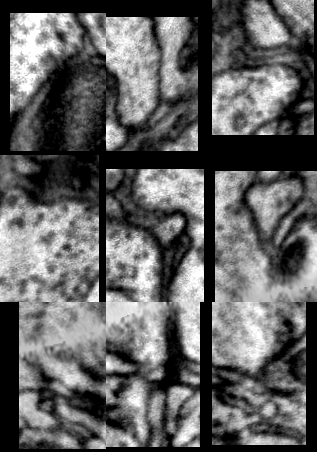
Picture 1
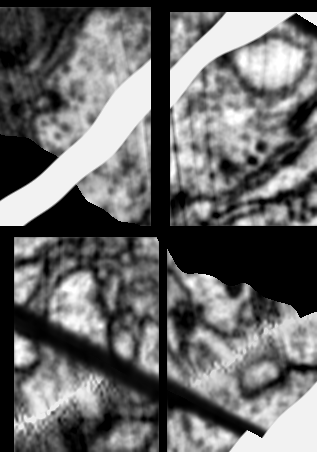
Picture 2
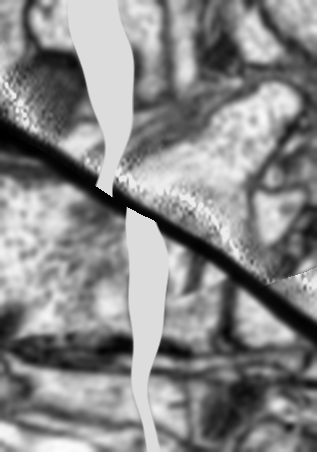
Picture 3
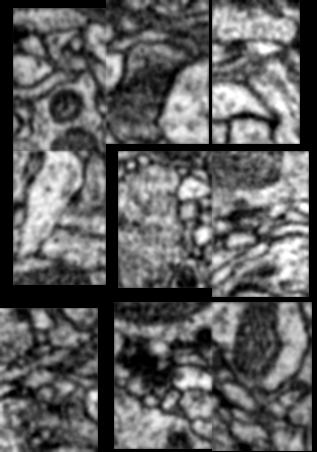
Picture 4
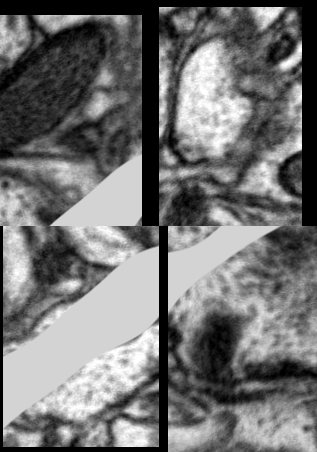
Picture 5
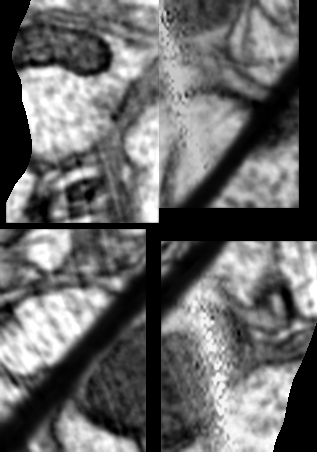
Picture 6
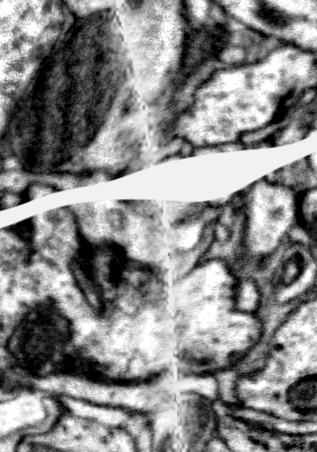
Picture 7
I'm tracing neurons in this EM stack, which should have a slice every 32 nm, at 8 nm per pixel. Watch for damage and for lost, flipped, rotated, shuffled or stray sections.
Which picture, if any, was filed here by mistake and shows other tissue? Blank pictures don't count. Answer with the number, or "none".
4

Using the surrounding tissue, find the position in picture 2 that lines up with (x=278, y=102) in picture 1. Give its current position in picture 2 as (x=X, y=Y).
(x=93, y=306)

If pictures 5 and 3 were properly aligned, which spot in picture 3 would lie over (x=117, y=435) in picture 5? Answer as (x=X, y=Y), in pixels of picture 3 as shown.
(x=255, y=210)

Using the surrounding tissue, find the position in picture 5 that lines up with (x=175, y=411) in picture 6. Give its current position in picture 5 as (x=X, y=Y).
(x=37, y=79)

